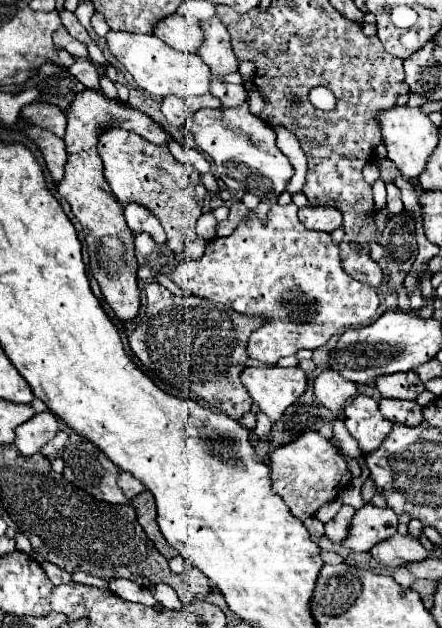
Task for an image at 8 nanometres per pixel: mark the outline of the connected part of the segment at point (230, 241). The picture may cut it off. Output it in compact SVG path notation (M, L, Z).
M294 203L274 205L266 217L266 221L258 219L254 211L248 213L244 221L232 231L230 237L210 239L204 255L194 261L186 259L180 263L170 279L186 293L194 297L212 299L232 307L244 315L268 315L272 321L268 325L256 329L248 339L248 355L266 365L276 365L280 357L294 355L300 349L316 349L330 341L332 335L340 333L346 327L362 325L372 319L378 309L378 293L376 289L352 279L340 265L340 247L332 241L330 233L310 231L306 229L298 217L298 207Z

